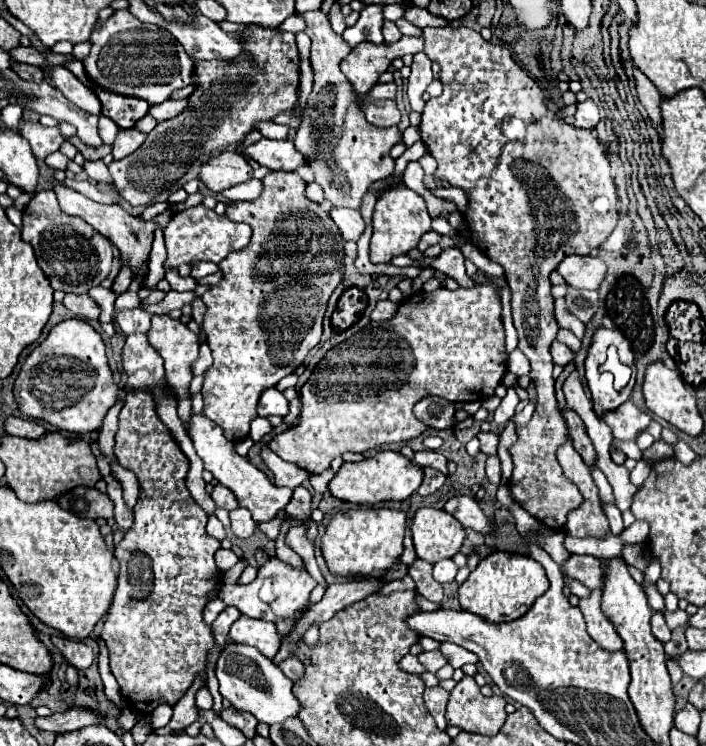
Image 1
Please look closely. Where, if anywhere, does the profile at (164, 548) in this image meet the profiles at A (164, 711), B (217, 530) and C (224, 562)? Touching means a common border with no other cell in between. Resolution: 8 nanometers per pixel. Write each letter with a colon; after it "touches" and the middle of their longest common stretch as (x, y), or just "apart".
A: touches (160, 704)
B: touches (208, 533)
C: touches (215, 562)

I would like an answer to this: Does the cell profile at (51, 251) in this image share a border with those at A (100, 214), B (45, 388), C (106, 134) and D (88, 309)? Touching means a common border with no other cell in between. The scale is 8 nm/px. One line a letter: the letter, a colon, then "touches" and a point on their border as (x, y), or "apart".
A: touches (81, 218)
B: apart
C: apart
D: touches (76, 293)

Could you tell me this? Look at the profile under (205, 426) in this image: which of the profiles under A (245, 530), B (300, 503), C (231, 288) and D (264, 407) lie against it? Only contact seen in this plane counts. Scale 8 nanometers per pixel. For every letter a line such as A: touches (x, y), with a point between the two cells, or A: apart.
A: touches (250, 513)
B: touches (289, 500)
C: touches (218, 426)
D: apart

